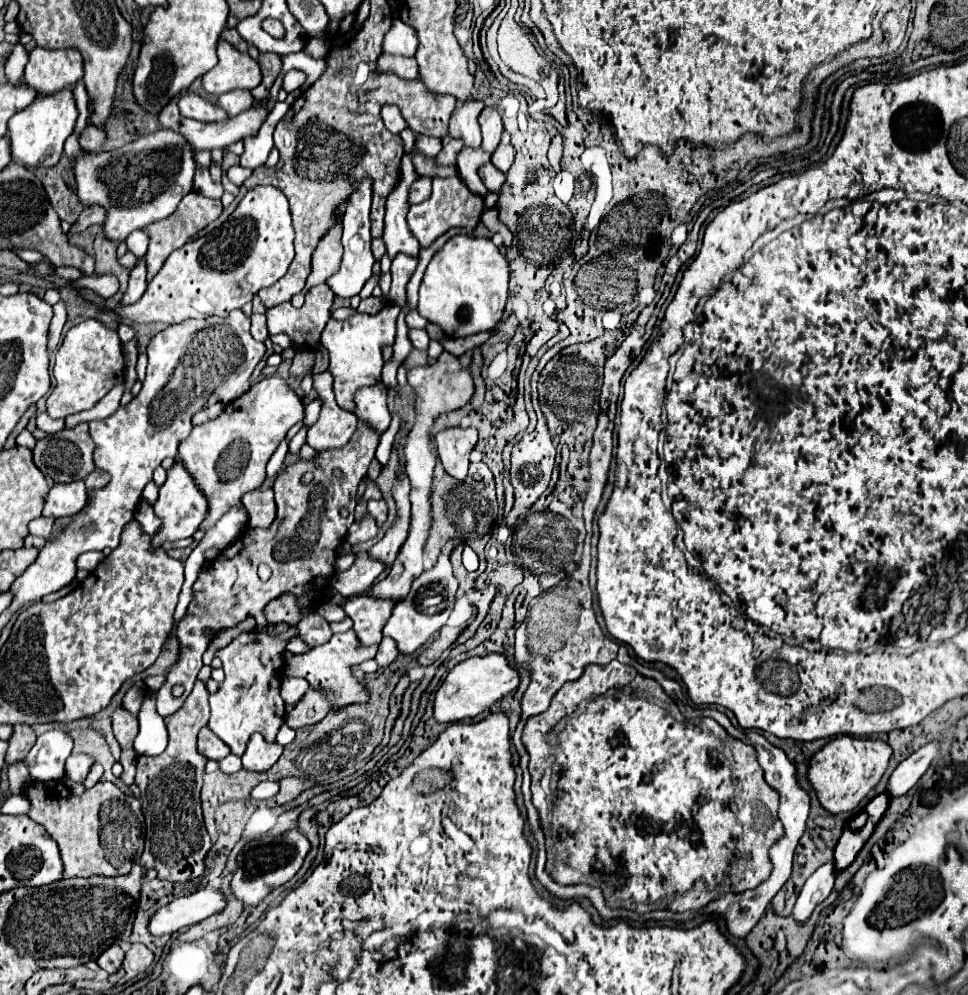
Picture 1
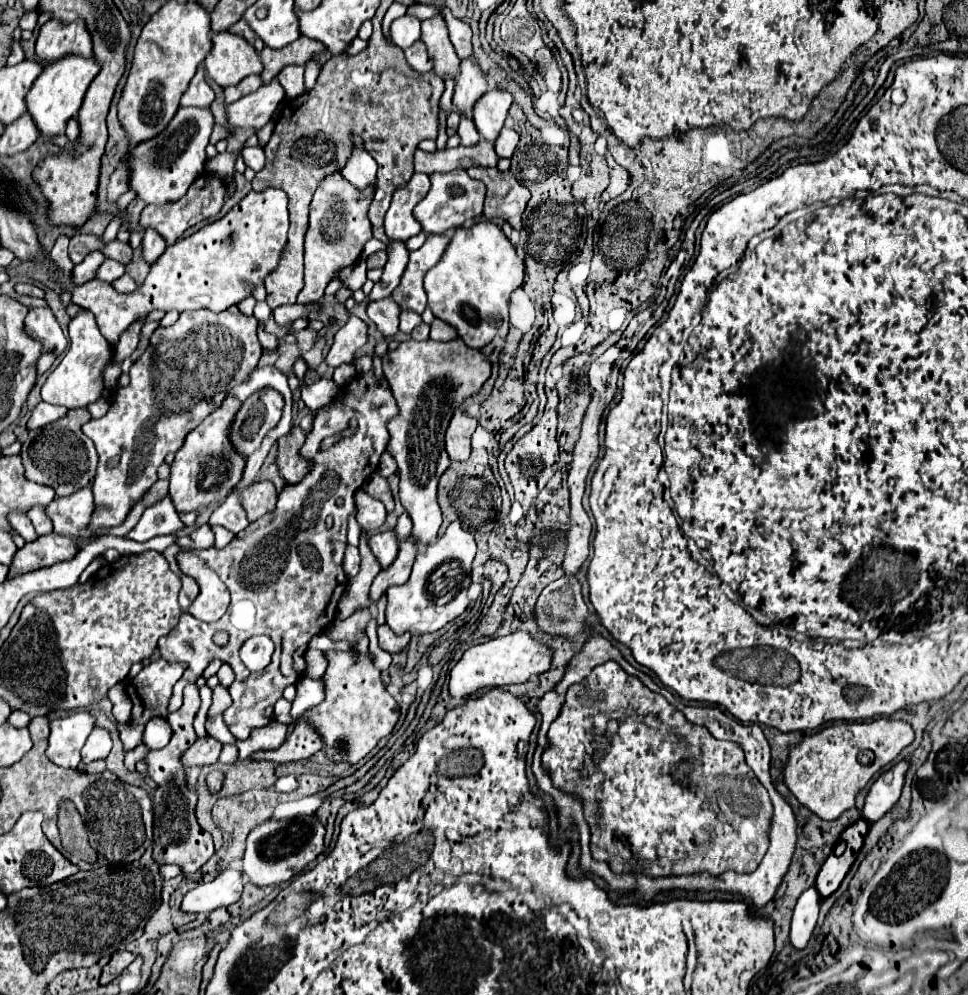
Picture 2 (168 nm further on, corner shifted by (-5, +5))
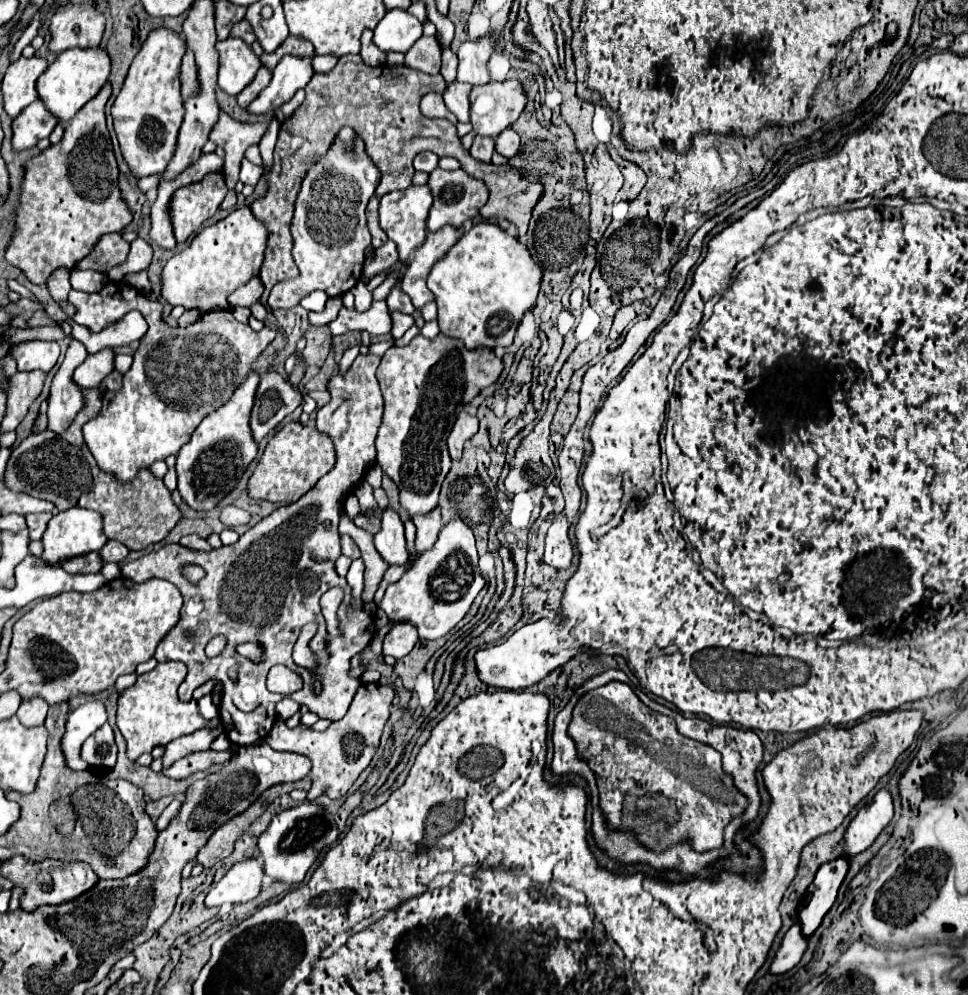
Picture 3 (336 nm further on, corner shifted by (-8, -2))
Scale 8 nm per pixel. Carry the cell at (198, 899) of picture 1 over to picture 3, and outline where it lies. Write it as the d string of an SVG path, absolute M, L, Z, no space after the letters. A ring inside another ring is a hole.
M260 857L240 861L208 893L206 905L220 907L226 903L252 901L262 891L262 877L264 877L264 865L260 863Z

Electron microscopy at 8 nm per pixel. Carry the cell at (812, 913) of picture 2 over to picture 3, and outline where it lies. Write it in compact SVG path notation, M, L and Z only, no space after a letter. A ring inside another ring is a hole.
M796 923L796 925L790 927L788 933L784 935L782 945L780 945L780 949L776 951L776 955L774 955L772 963L770 963L768 973L772 973L772 975L782 975L782 973L790 971L790 969L802 959L802 955L804 955L804 951L806 951L806 945L808 945L808 939L802 935L800 925Z

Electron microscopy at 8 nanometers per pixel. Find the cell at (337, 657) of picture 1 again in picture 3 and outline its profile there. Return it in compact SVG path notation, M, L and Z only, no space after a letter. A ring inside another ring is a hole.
M368 683L360 687L360 693L354 695L354 701L348 709L348 713L340 719L328 725L326 731L308 731L302 725L296 729L290 729L282 719L278 719L272 727L272 731L266 737L266 743L276 751L292 751L302 753L312 761L312 787L308 789L308 801L314 801L320 795L326 795L330 799L340 799L348 793L348 789L354 785L358 775L370 765L372 757L378 751L380 735L384 729L384 723L390 715L394 691L392 687L384 687L378 683Z

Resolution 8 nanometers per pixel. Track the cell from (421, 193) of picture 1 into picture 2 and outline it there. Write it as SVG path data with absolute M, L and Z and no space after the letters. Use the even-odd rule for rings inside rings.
M413 174L407 186L393 194L391 206L385 214L385 234L391 240L407 240L421 232L421 224L413 218L413 208L429 192L429 176Z

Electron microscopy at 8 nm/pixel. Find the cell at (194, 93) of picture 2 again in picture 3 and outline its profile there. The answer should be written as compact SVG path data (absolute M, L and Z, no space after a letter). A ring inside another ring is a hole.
M186 49L182 65L180 65L180 89L182 89L182 99L188 99L190 95L194 95L198 91L198 73L196 73L196 63L194 63L194 55L190 49Z

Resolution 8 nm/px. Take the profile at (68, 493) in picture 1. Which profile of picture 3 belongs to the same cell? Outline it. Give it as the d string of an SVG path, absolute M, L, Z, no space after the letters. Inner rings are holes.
M72 507L68 511L62 511L62 513L54 515L48 521L48 529L42 535L42 543L44 543L42 559L48 561L50 565L58 565L62 561L68 561L68 559L78 557L78 555L84 555L84 553L100 551L104 547L104 543L106 543L106 537L102 533L102 519L92 509Z

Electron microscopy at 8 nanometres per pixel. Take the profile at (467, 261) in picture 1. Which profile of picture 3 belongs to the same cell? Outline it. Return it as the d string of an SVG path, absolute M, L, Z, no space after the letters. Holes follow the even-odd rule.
M476 223L438 259L426 277L438 303L440 333L462 339L468 349L508 347L526 311L534 309L542 271L516 237L494 223Z

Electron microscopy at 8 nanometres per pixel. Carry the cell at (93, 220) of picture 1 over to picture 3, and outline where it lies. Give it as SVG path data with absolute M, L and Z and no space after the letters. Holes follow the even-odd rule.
M170 29L152 31L134 57L124 87L112 105L114 131L118 135L120 151L138 179L164 171L164 167L168 167L168 159L172 159L172 151L176 149L178 129L184 117L178 79L184 51L186 41L178 33Z

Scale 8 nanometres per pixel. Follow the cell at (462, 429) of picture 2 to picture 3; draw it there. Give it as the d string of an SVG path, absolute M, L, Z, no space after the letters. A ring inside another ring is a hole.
M460 411L450 437L448 437L448 453L452 459L460 459L462 457L462 447L468 439L472 439L472 435L478 431L478 417L468 415L466 411Z

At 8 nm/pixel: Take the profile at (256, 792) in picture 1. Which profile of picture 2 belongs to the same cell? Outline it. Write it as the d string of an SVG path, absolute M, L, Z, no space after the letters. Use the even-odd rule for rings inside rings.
M281 776L277 782L275 782L275 790L277 792L291 792L297 788L297 780L295 776Z

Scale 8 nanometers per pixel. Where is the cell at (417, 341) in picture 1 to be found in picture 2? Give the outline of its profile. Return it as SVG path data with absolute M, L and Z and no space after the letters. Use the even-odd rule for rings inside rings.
M401 312L399 320L401 320L399 330L401 330L401 332L405 332L405 334L411 334L419 324L423 324L421 316L419 316L419 314L413 314L413 312Z

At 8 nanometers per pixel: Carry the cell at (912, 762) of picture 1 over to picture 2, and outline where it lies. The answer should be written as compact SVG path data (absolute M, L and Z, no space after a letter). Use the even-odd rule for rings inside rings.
M903 758L893 768L885 770L873 782L873 786L865 798L865 808L863 808L863 816L871 824L877 822L899 800L899 794L901 794L903 784L905 784L905 774L909 768L911 768L911 760Z

